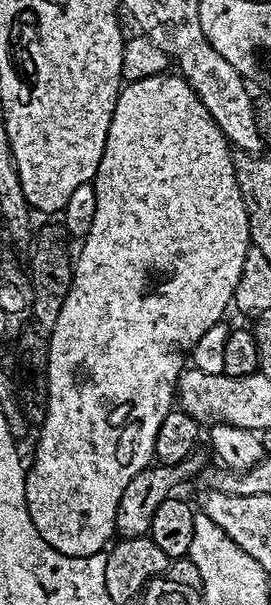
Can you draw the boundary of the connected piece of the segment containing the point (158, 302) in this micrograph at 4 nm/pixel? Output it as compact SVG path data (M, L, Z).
M178 74L141 78L120 87L117 106L113 110L113 122L109 122L109 138L105 138L105 150L93 183L97 194L97 214L93 214L93 226L89 226L89 234L82 237L79 256L77 252L73 260L71 285L65 306L61 306L61 314L57 314L57 322L49 334L48 360L45 365L47 411L38 429L40 432L39 441L35 444L35 457L29 460L25 472L29 518L33 518L37 534L41 534L41 538L45 538L53 550L66 556L92 556L103 552L112 543L116 535L115 519L121 494L133 477L155 460L157 430L165 414L172 411L179 373L183 371L197 338L201 338L209 326L220 323L227 307L232 307L234 291L237 290L248 245L251 244L249 218L241 190L237 186L232 149L221 129L215 125L209 110L205 110L205 106L196 101L195 91Z

